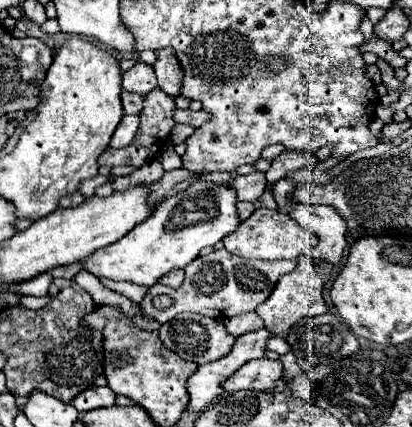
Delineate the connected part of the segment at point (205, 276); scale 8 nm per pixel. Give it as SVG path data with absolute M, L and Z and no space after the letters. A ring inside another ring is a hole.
M218 248L208 256L198 256L192 264L184 268L186 278L182 286L170 288L164 284L156 284L156 288L150 288L146 296L142 298L142 312L146 312L150 318L158 320L160 324L172 320L172 316L190 310L198 312L210 318L232 318L246 312L252 312L258 304L262 304L270 292L274 290L280 276L292 272L296 268L294 260L276 260L276 262L264 262L264 260L244 260L236 254L230 254L226 248ZM158 294L168 294L174 298L174 304L168 310L156 310L152 306L152 298Z

